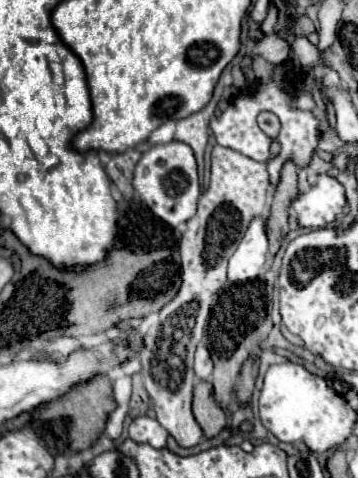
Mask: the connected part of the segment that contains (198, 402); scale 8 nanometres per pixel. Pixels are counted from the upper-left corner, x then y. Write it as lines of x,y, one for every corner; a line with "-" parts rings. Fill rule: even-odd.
198,381
194,387
194,403
192,411
206,437
218,435
226,427
226,411
218,405
214,397
214,389
208,381

